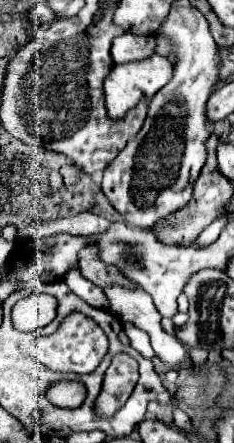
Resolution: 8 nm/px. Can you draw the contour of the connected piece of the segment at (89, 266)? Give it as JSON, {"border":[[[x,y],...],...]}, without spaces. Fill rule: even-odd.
{"border":[[[89,244],[79,252],[79,266],[81,272],[87,280],[95,282],[97,286],[107,286],[107,284],[125,284],[125,286],[133,286],[131,280],[125,280],[123,274],[115,268],[115,264],[105,264],[99,258],[101,250],[97,250],[97,244]]]}

